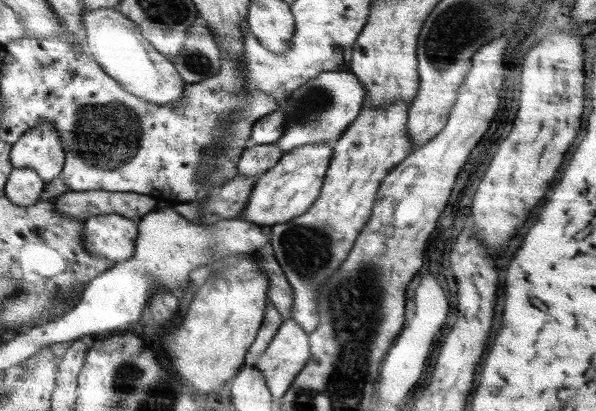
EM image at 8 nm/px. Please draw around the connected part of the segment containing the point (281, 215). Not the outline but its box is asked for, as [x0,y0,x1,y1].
[241,137,339,226]

